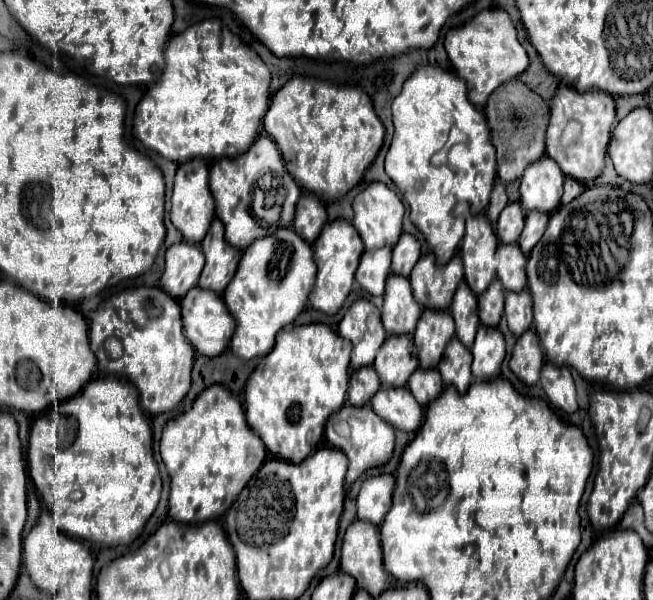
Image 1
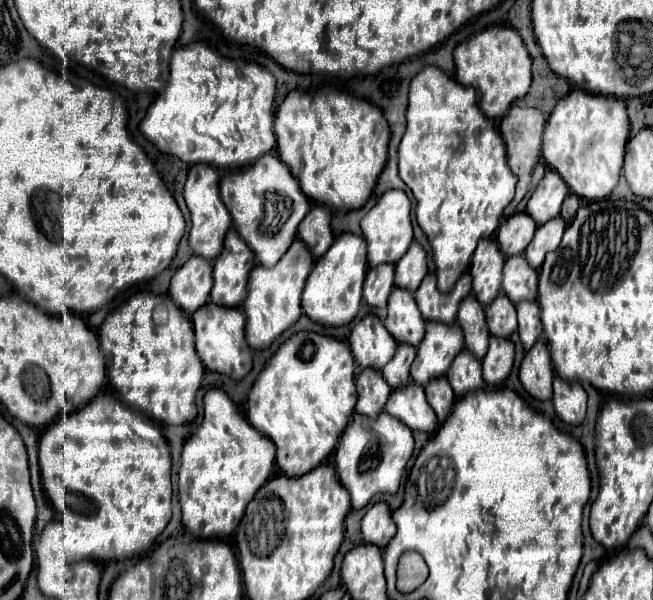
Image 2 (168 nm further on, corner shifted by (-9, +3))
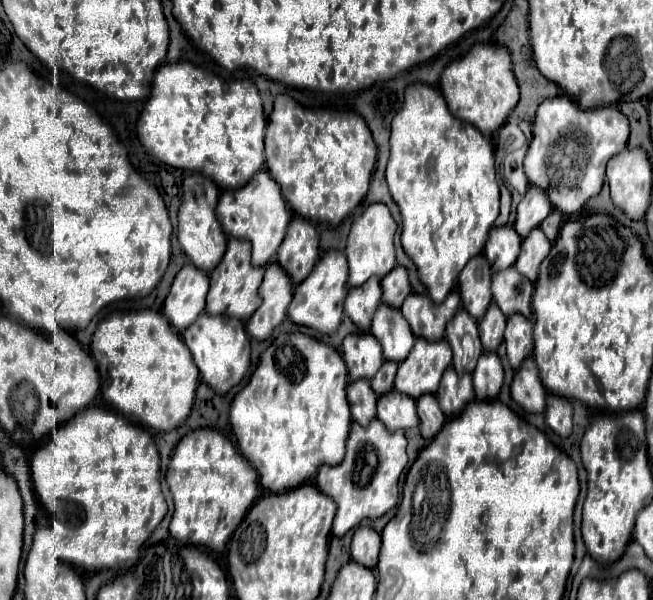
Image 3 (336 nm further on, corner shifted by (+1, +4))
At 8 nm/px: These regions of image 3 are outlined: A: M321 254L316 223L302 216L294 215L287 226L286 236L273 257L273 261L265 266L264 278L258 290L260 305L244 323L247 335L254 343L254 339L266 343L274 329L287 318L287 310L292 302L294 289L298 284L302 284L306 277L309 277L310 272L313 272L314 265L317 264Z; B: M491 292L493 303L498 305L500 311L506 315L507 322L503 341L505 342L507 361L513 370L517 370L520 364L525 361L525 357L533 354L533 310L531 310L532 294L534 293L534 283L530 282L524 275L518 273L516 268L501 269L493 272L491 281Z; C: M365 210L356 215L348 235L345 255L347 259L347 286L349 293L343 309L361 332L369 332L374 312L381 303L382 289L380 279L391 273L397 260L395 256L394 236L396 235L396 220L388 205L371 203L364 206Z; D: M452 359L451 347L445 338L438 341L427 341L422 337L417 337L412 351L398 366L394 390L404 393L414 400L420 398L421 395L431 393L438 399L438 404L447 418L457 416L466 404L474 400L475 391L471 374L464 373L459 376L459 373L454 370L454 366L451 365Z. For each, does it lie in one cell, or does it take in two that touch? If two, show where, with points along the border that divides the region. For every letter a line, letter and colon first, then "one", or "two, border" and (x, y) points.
A: two, border (273, 261), (284, 271), (295, 286)
B: two, border (506, 317), (514, 312), (521, 312), (531, 317)
C: two, border (380, 278), (377, 275), (371, 275), (358, 286), (349, 288)
D: two, border (450, 365), (441, 374), (435, 394)

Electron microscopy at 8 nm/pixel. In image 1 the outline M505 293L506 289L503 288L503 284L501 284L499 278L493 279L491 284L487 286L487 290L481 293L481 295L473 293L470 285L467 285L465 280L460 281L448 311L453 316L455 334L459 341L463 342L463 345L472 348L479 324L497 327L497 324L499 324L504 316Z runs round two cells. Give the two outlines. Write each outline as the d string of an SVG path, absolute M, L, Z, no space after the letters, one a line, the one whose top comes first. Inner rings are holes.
M499 278L493 279L487 290L478 295L478 314L480 324L497 327L504 316L506 289Z
M460 281L455 290L453 302L448 309L453 316L455 334L459 341L472 348L480 320L478 314L478 295L473 293L466 281Z

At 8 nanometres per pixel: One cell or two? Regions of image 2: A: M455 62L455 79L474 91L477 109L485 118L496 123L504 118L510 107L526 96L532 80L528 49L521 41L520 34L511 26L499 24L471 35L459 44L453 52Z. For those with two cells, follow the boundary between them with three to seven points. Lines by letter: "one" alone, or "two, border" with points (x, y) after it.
A: one

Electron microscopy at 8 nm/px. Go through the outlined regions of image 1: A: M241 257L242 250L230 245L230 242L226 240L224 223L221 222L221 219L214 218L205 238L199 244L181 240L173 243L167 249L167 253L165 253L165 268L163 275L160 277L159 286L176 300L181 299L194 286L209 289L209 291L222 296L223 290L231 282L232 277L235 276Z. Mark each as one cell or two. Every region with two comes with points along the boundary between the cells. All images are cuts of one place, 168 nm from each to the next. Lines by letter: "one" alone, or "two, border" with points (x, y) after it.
A: two, border (198, 244), (205, 260), (197, 280), (198, 285)

